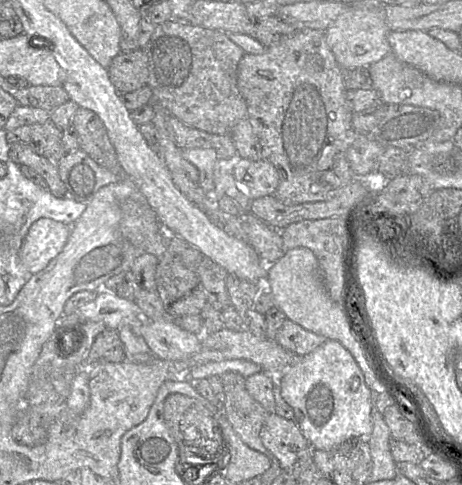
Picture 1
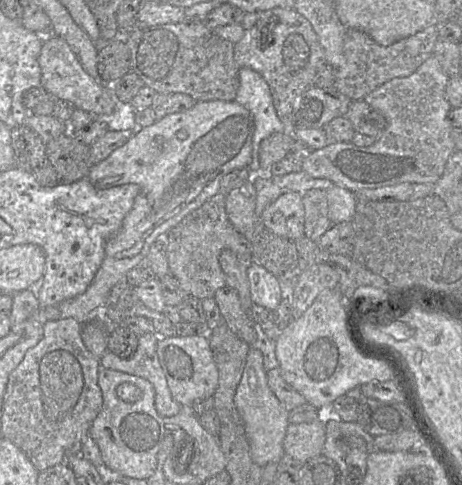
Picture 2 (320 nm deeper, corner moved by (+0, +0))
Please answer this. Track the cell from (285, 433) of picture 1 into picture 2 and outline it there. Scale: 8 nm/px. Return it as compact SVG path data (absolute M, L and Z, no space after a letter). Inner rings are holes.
M324 417L313 422L291 423L283 442L285 455L306 463L322 454L325 439Z

